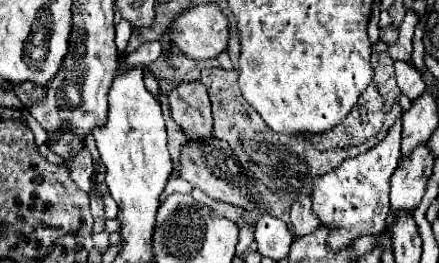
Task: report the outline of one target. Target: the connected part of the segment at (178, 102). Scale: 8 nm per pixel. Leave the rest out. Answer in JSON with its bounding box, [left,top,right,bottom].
[168,81,212,139]

